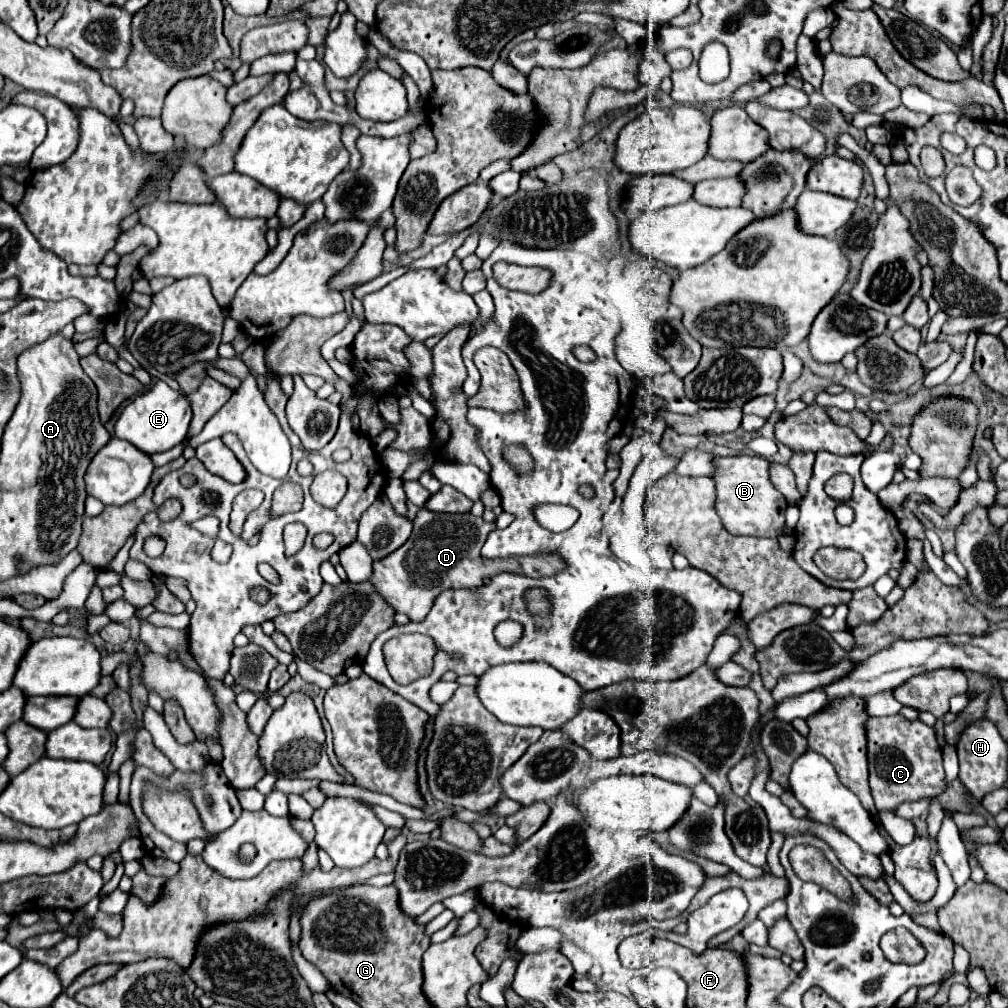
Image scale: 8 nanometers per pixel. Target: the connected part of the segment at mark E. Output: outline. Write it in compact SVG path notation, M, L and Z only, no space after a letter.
M158 380L146 394L136 396L122 410L120 418L114 424L114 434L116 434L116 438L134 444L140 452L152 456L156 452L166 452L166 450L178 446L188 434L190 420L192 420L192 410L188 406L186 394L176 392L168 384Z

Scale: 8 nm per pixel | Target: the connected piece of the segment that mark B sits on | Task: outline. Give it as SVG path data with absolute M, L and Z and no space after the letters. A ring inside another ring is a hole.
M732 456L716 458L714 474L710 476L716 484L716 514L724 528L734 536L762 536L776 538L784 526L786 498L768 480L768 460L760 456Z

